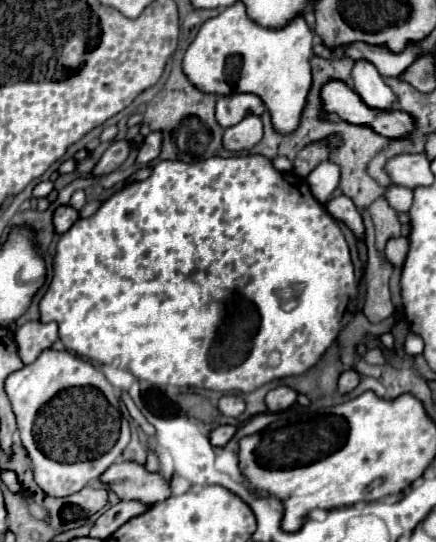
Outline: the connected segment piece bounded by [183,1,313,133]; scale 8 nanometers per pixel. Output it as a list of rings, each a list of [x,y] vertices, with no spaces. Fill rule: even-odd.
[[[237,1],[201,25],[197,37],[185,51],[183,69],[189,81],[207,93],[257,93],[271,113],[273,127],[279,133],[289,133],[297,127],[311,87],[311,55],[313,31],[301,15],[281,29],[267,29],[251,21],[245,5]]]

